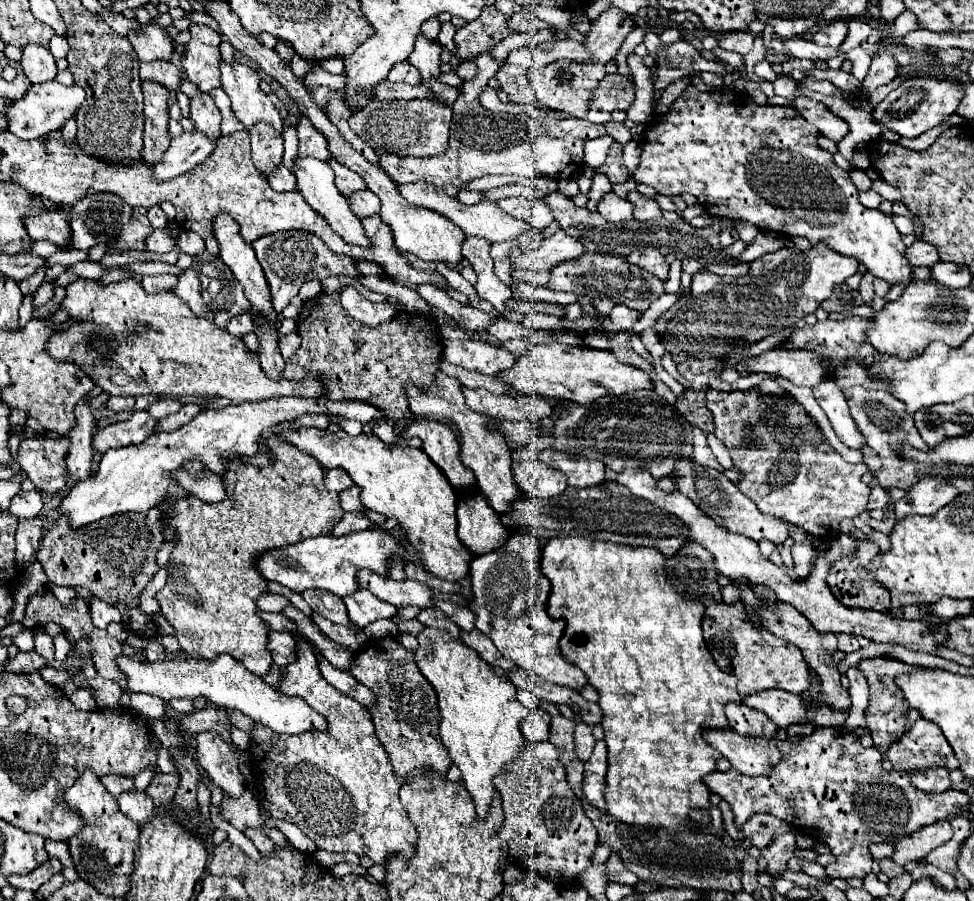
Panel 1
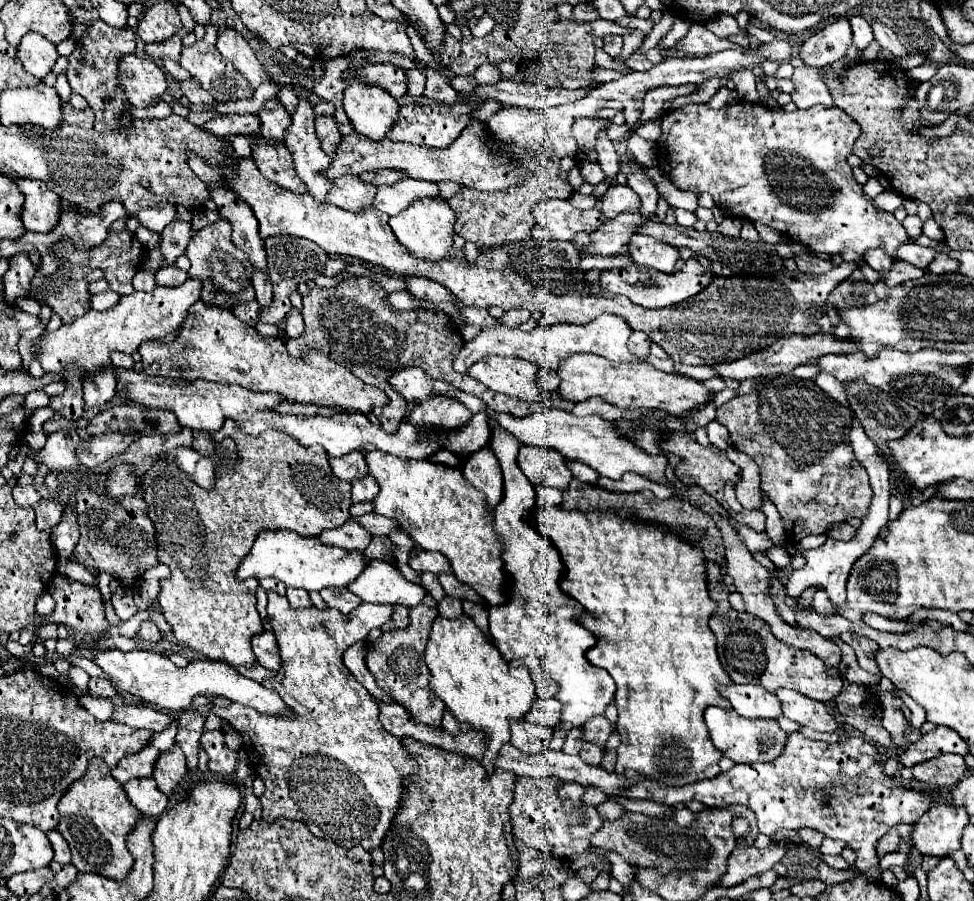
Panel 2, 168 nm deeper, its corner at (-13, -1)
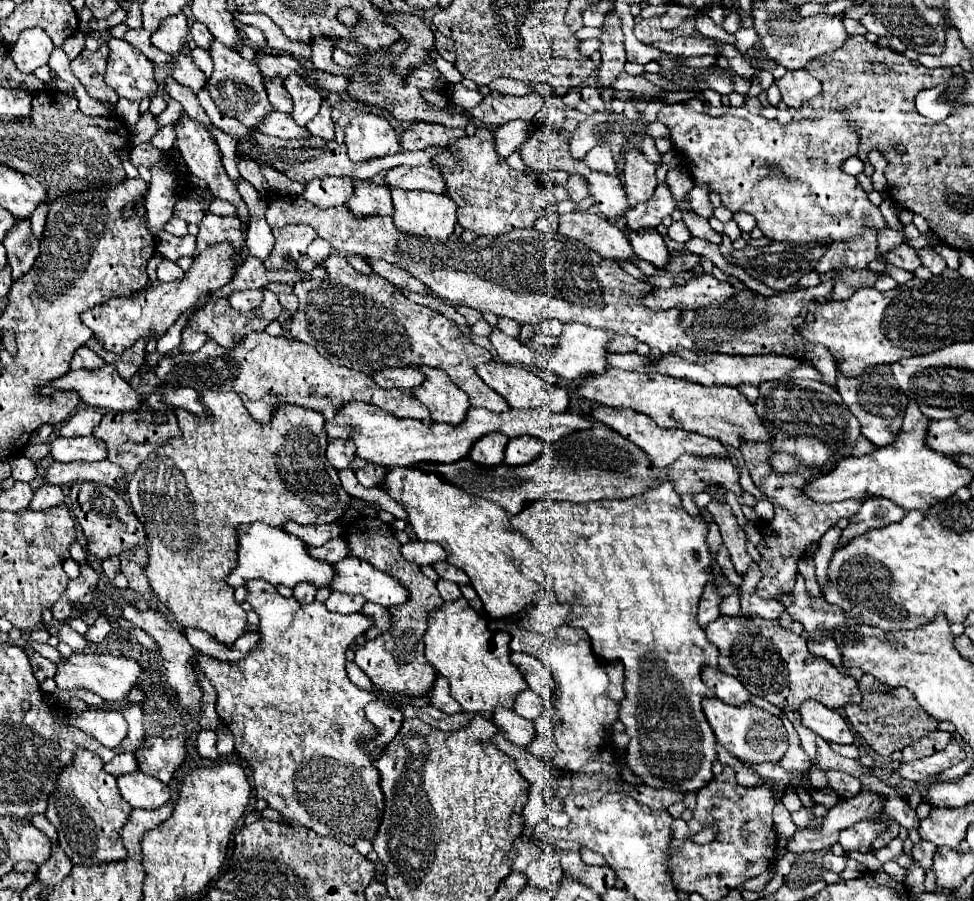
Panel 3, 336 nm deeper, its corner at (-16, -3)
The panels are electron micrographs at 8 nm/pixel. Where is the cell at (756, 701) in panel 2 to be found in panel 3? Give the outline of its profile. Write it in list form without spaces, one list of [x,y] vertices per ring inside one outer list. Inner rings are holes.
[[[704,667],[702,669],[702,679],[704,683],[716,693],[718,699],[732,703],[732,705],[740,705],[740,703],[748,703],[750,693],[744,689],[744,685],[738,683],[736,677],[722,673],[720,669],[712,669],[712,667]]]

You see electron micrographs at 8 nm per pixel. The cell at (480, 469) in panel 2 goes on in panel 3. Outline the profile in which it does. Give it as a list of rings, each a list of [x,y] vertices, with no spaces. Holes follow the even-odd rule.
[[[496,431],[496,433],[490,433],[490,435],[480,437],[472,445],[468,457],[470,459],[476,459],[476,463],[498,465],[498,463],[504,461],[504,449],[506,449],[506,445],[508,445],[508,437],[502,435],[500,431]]]

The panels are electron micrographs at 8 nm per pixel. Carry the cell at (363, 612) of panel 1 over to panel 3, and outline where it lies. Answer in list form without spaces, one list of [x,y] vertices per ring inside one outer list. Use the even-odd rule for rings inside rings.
[[[252,581],[246,585],[246,601],[252,605],[252,609],[256,611],[256,615],[260,617],[260,623],[258,623],[258,635],[260,635],[260,641],[256,643],[256,647],[242,659],[242,661],[236,661],[236,663],[222,663],[218,659],[212,659],[208,655],[200,655],[198,657],[198,667],[206,673],[206,677],[212,681],[214,689],[216,689],[216,713],[220,715],[220,719],[226,723],[226,727],[232,731],[234,735],[234,747],[236,751],[240,753],[242,759],[248,761],[248,765],[252,767],[252,775],[254,775],[254,785],[256,785],[256,795],[260,799],[266,799],[268,801],[268,807],[280,811],[284,815],[284,819],[290,823],[290,825],[304,825],[304,827],[310,827],[312,831],[320,833],[320,835],[328,835],[328,837],[334,837],[334,839],[340,839],[342,843],[346,845],[354,845],[354,841],[358,839],[374,839],[376,835],[376,827],[380,825],[380,819],[382,819],[382,811],[384,811],[384,795],[380,791],[380,775],[376,771],[376,767],[370,763],[370,755],[366,755],[362,751],[362,745],[360,745],[360,737],[376,737],[376,731],[372,729],[372,725],[364,719],[364,707],[376,699],[374,693],[366,691],[366,689],[360,689],[356,687],[348,675],[346,675],[346,649],[348,645],[364,635],[364,631],[368,627],[372,627],[372,619],[370,617],[364,617],[362,613],[352,613],[352,615],[340,615],[340,613],[332,613],[326,609],[324,603],[318,603],[318,601],[312,601],[312,603],[300,603],[296,601],[294,597],[286,599],[282,597],[270,583],[264,583],[264,581]]]

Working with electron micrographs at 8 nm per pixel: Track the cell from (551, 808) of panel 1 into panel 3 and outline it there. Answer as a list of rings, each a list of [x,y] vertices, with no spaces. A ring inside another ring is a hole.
[[[496,707],[492,715],[494,723],[504,731],[506,739],[514,745],[528,745],[534,735],[534,723],[528,719],[522,719],[512,709]]]

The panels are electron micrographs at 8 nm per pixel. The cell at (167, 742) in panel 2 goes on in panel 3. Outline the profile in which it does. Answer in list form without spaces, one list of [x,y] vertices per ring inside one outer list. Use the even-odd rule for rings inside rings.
[[[74,653],[68,659],[62,659],[60,663],[56,663],[56,675],[54,681],[60,689],[66,691],[74,691],[74,689],[86,689],[92,691],[96,695],[100,695],[104,701],[114,701],[124,705],[126,703],[126,695],[130,693],[130,689],[136,685],[138,675],[142,673],[142,667],[128,657],[114,657],[114,655],[86,655],[86,653]]]

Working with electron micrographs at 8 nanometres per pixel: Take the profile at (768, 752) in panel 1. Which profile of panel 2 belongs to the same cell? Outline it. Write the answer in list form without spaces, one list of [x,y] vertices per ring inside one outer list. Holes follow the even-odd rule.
[[[709,707],[705,711],[705,725],[709,729],[711,741],[717,749],[723,751],[725,757],[735,763],[755,763],[755,761],[773,761],[781,755],[781,749],[787,741],[787,733],[777,725],[777,721],[765,719],[745,719],[735,711],[723,711],[717,707]]]

